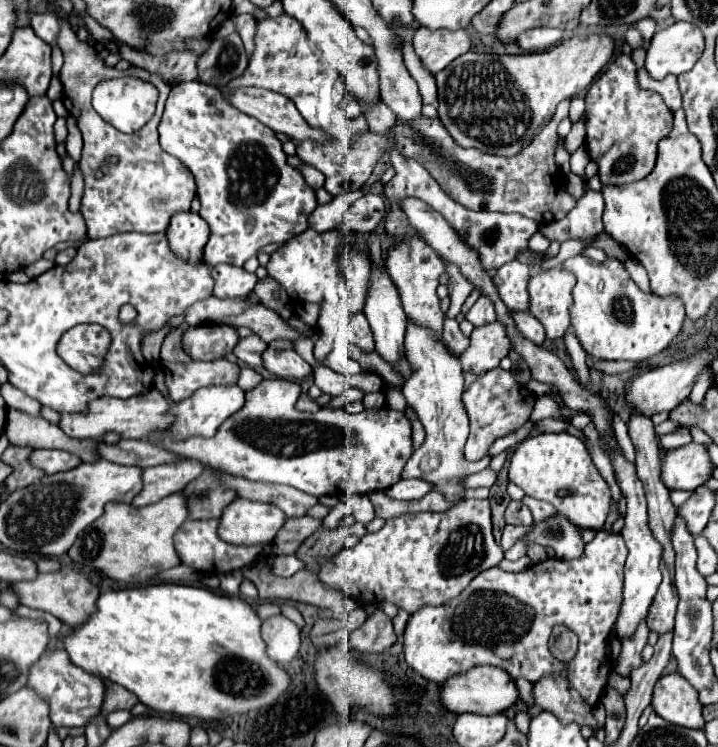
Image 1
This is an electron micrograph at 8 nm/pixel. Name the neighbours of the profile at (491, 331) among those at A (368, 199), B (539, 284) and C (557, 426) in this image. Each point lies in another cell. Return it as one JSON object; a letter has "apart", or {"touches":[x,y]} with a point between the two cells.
{"A":"apart","B":"apart","C":"apart"}

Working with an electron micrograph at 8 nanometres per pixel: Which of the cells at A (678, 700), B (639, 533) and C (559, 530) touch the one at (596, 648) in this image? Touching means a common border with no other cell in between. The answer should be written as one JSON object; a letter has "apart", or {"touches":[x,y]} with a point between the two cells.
{"A":"apart","B":{"touches":[623,576]},"C":{"touches":[573,558]}}

